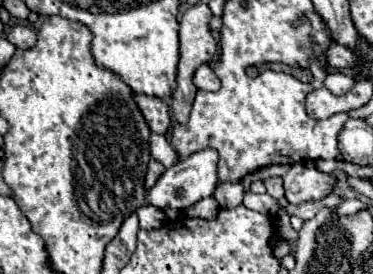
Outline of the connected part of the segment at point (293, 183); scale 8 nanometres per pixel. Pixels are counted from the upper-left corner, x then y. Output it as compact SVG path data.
M292 164L284 174L284 196L290 204L322 200L332 194L336 182L338 180L332 174L324 174L304 164Z

